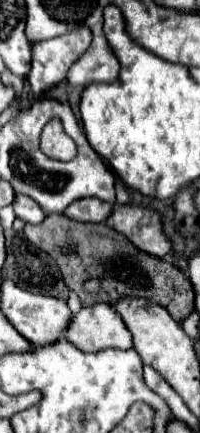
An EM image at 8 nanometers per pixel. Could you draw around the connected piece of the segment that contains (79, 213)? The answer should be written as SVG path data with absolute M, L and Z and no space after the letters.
M77 199L75 203L71 203L71 207L67 207L65 215L69 219L79 219L79 221L89 221L89 223L103 223L109 213L111 213L113 205L107 201L99 201L99 199Z

